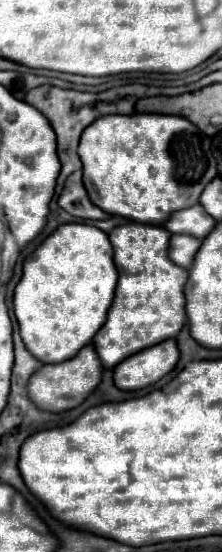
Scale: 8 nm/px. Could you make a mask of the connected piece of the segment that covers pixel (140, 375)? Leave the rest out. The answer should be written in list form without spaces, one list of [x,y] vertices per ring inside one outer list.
[[[164,340],[154,348],[146,348],[146,352],[138,352],[118,368],[114,368],[114,384],[120,390],[140,390],[156,384],[164,374],[168,374],[178,362],[176,340]]]

